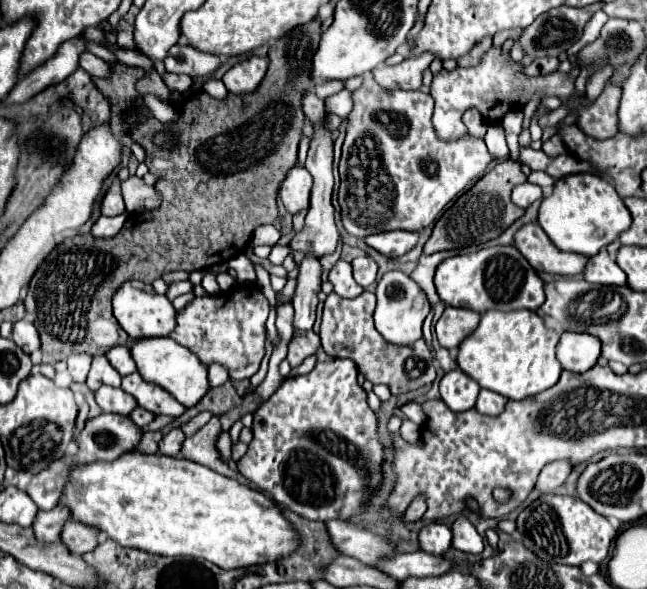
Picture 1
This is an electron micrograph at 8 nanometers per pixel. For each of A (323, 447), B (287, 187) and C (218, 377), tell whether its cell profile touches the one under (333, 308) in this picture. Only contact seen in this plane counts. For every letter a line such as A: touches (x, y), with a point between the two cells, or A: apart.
A: touches (346, 357)
B: apart
C: apart

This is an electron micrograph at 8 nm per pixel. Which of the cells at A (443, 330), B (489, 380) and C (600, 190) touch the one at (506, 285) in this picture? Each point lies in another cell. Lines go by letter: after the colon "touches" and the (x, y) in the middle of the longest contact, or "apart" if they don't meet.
A: touches (464, 308)
B: touches (508, 311)
C: apart

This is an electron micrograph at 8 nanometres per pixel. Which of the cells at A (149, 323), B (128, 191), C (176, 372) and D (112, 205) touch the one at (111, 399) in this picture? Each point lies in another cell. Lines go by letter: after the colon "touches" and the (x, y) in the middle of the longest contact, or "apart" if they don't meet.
A: apart
B: apart
C: apart
D: apart

